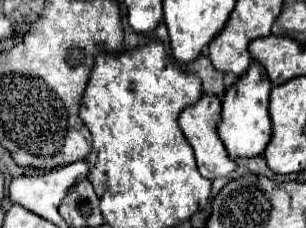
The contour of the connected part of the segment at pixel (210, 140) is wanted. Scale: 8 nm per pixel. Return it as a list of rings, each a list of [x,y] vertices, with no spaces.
[[[202,95],[202,99],[196,105],[184,109],[178,117],[178,125],[180,125],[182,133],[186,135],[186,139],[190,141],[190,145],[196,153],[198,171],[200,171],[202,177],[206,177],[210,181],[230,177],[236,171],[236,163],[228,157],[228,153],[226,153],[226,149],[224,149],[224,145],[218,137],[218,131],[216,131],[218,119],[220,119],[220,101],[214,95]]]

